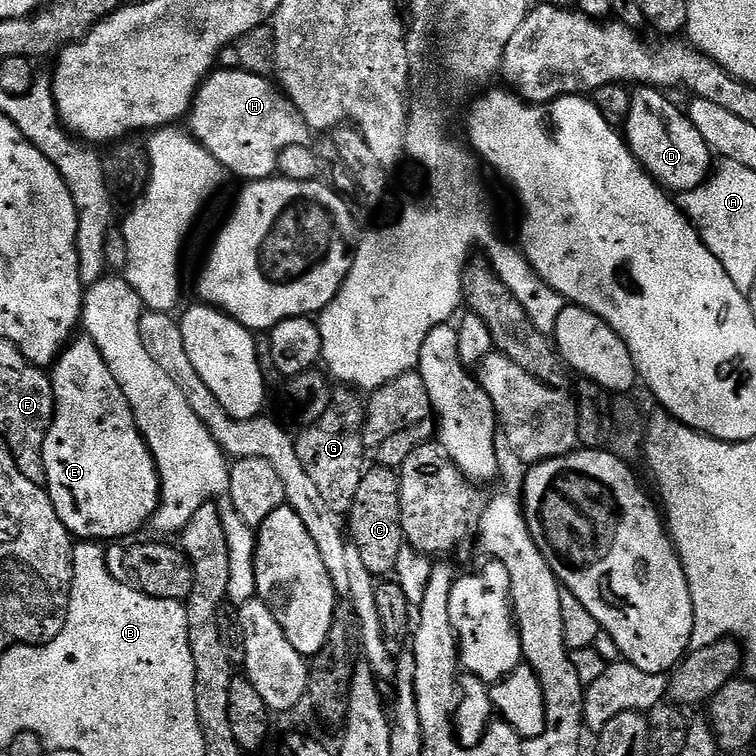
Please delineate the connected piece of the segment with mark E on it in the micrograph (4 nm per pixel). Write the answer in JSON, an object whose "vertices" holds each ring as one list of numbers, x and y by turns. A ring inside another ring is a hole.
{"vertices":[[89,338,81,339,73,339,64,351,56,357,55,364,51,365,50,368,52,389,56,395,56,414,52,418,52,425,46,434,46,442,44,443,44,465,48,475,46,491,54,510,58,514,58,518,66,526,66,530,72,533,73,537,84,542,105,542,104,540,108,540,107,542,120,542,125,538,135,537,132,535,143,524,147,525,155,516,156,509,160,507,160,471,156,469,152,451,148,449,148,443,144,441,140,427,137,426,134,414,126,402,126,394,122,394,110,366,106,364,106,359,99,353,98,346,95,345,94,341]]}

